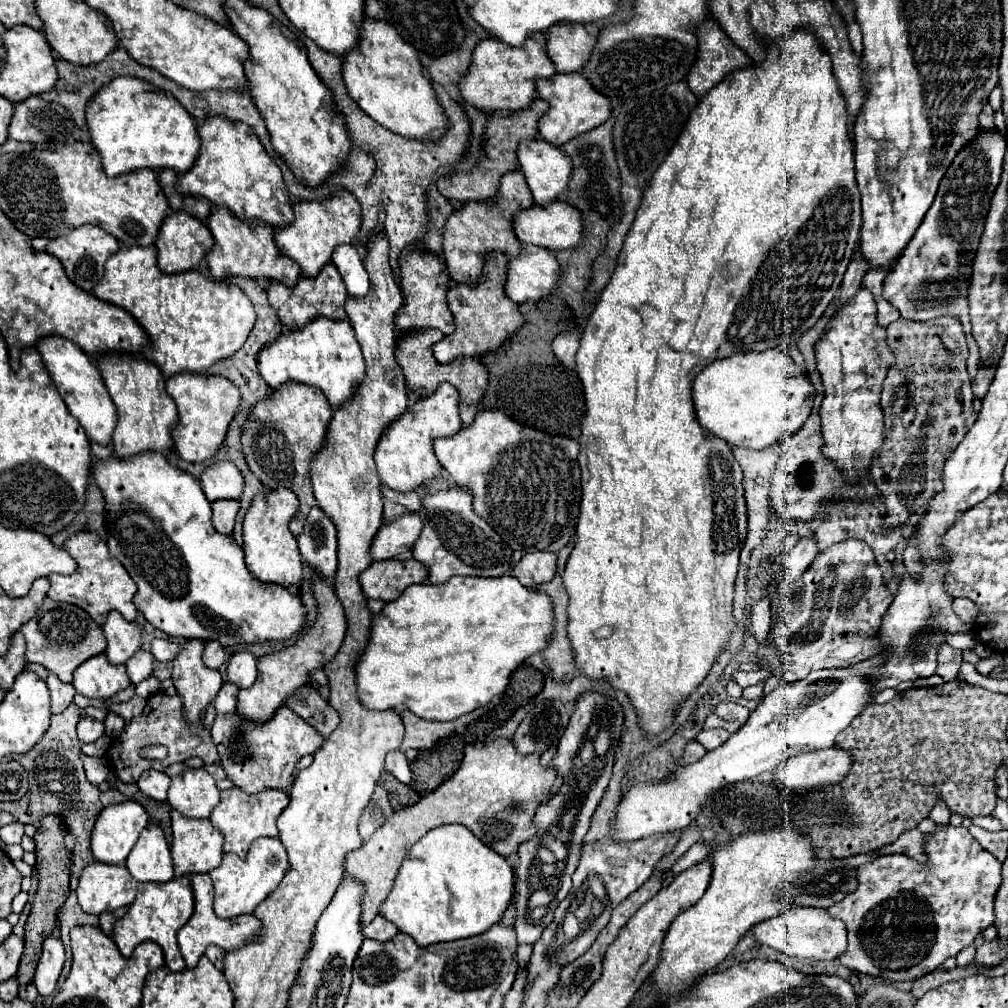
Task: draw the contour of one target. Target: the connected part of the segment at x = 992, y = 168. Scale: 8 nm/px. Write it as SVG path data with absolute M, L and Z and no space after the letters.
M979 130L977 136L967 142L949 170L945 172L935 202L925 214L913 240L897 260L897 268L885 278L883 296L909 320L933 320L937 316L957 316L965 332L969 332L969 308L965 300L965 288L969 280L969 264L981 238L985 212L999 184L1007 138L997 130Z

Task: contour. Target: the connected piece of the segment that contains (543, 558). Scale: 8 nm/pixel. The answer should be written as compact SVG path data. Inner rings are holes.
M531 552L525 554L513 568L513 576L527 588L535 588L549 582L555 576L557 554L551 552Z

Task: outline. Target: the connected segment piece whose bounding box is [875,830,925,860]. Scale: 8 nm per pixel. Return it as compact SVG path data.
M919 830L903 832L893 844L879 848L875 854L893 854L893 852L905 852L907 856L911 856L915 860L925 860L925 856L923 856L923 832L919 832Z

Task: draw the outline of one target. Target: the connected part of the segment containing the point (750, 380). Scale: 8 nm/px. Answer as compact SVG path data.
M779 348L765 352L739 352L729 358L719 358L707 364L693 382L693 404L701 426L733 446L745 446L753 450L763 450L775 444L779 438L795 434L811 414L813 400L815 388L807 372Z

